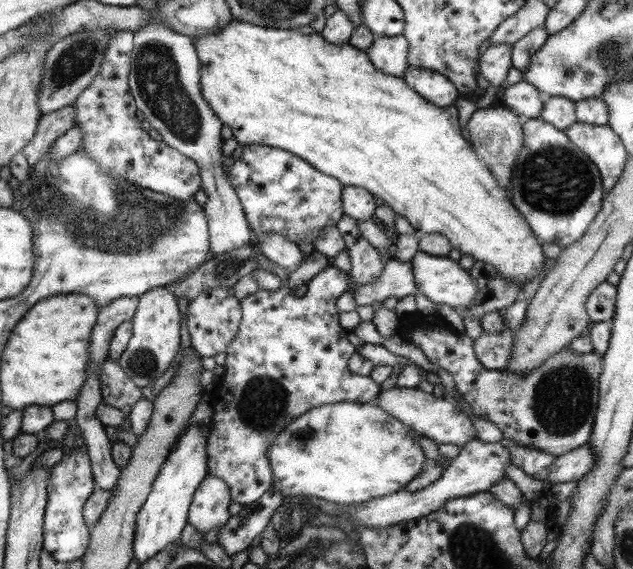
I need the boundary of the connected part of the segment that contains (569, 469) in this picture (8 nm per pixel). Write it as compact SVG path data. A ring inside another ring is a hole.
M587 443L558 455L549 466L547 480L544 480L548 486L545 492L551 491L550 486L555 490L561 482L577 482L592 470L594 461L593 450Z

